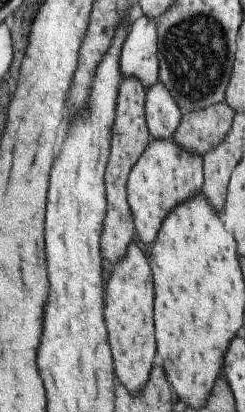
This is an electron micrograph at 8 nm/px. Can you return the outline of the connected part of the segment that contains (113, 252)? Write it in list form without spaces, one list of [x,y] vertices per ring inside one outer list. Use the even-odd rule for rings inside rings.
[[[125,78],[116,91],[110,150],[104,173],[106,214],[100,235],[100,254],[111,265],[119,263],[125,257],[125,247],[129,245],[129,241],[133,241],[132,215],[126,200],[126,179],[151,140],[144,120],[144,90],[135,78]]]

